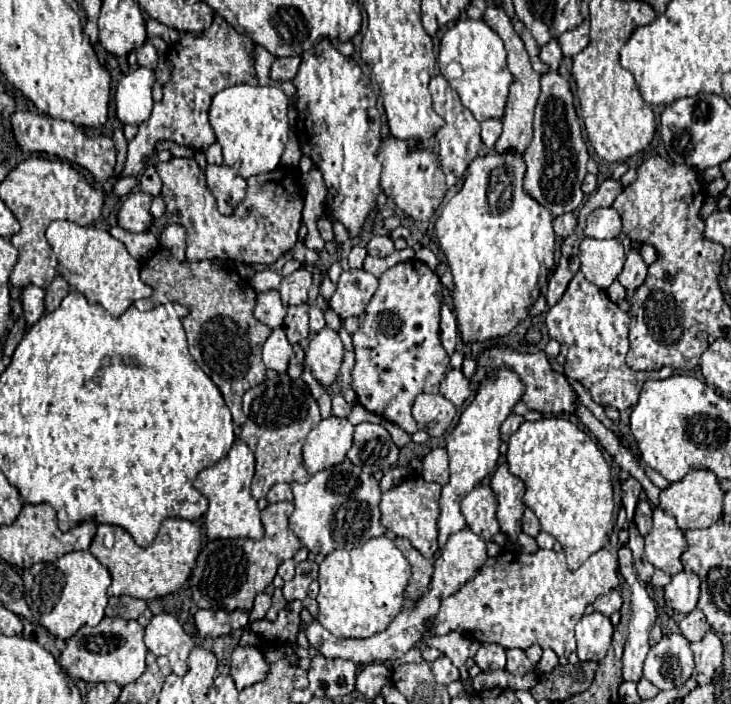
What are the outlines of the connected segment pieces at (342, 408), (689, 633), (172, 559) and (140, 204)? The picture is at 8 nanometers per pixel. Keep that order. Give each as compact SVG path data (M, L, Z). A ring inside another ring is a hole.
M337 394L337 396L333 396L333 414L335 416L349 416L349 404L345 402L345 398L341 396L341 394Z
M695 608L693 612L689 612L681 622L679 622L679 630L681 634L689 640L689 642L699 642L705 632L709 630L709 624L703 616L703 612L699 608Z
M169 518L161 524L157 538L153 540L151 546L141 548L133 542L131 534L123 530L121 526L111 526L111 524L101 524L97 528L97 536L93 538L91 552L93 556L109 570L113 582L111 582L111 594L113 596L133 596L141 600L155 600L163 598L169 594L175 594L185 586L185 582L191 576L191 570L195 566L195 560L201 552L203 536L201 528L195 522L189 520L179 520L179 518ZM111 534L113 542L107 544L105 536Z
M131 192L127 200L123 202L119 210L119 226L123 226L129 232L147 232L153 224L149 206L153 202L153 196L145 192Z

